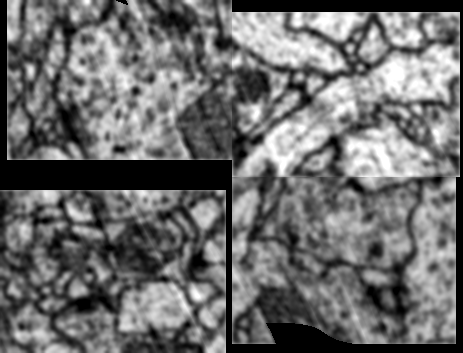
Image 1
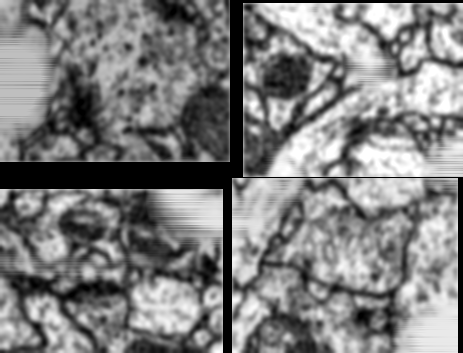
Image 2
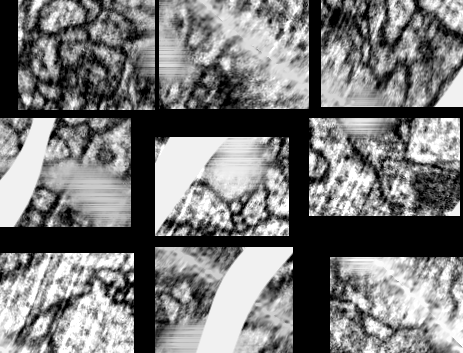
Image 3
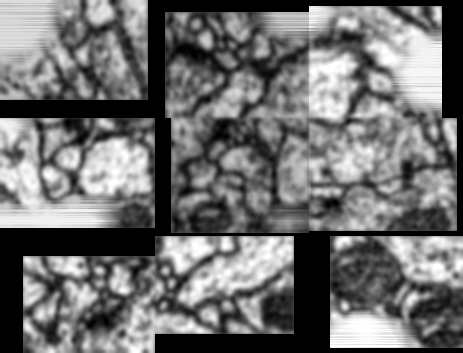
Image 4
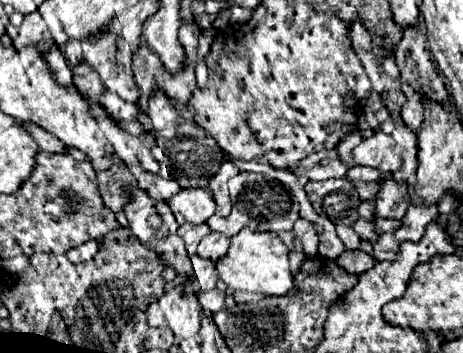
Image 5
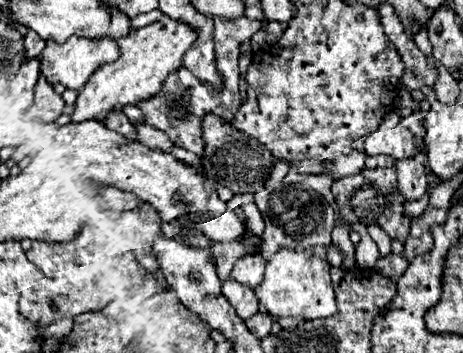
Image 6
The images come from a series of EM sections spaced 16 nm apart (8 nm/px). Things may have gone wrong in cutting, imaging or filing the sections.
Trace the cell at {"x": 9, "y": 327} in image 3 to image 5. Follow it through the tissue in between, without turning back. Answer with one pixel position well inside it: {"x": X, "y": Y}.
{"x": 24, "y": 86}

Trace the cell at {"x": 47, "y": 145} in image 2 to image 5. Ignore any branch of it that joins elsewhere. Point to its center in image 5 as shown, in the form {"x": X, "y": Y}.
{"x": 377, "y": 151}

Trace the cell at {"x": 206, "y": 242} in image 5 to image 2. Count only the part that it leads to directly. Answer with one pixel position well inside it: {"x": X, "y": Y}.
{"x": 214, "y": 296}

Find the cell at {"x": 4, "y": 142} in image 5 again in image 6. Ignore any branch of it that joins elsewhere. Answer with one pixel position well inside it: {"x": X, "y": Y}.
{"x": 45, "y": 201}

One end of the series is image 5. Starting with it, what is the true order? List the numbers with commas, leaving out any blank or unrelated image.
5, 3, 6, 1, 4, 2

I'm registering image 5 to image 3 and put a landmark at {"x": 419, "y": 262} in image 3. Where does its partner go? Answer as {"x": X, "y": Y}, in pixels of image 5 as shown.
{"x": 13, "y": 198}

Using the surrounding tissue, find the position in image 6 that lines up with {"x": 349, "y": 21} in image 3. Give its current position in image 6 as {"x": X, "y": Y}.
{"x": 259, "y": 55}

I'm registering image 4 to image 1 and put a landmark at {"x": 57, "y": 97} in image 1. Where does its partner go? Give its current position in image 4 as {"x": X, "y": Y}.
{"x": 61, "y": 87}

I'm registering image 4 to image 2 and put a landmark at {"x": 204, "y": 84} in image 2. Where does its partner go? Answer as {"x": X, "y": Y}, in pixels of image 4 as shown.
{"x": 382, "y": 241}

